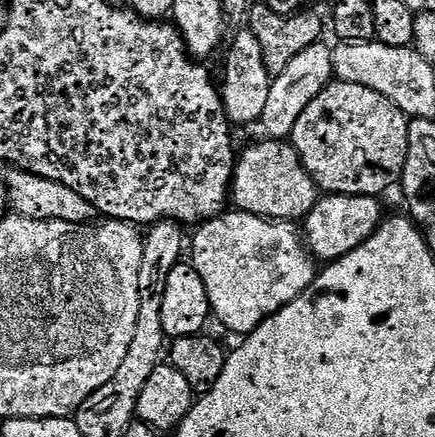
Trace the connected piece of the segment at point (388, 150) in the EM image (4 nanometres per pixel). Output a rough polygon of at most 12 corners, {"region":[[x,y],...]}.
{"region":[[331,82],[288,140],[319,189],[381,197],[400,176],[395,109]]}

